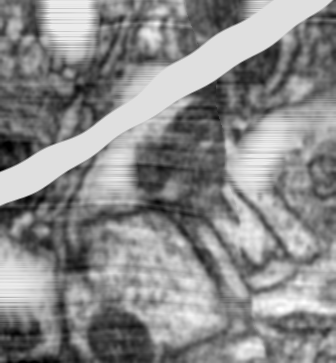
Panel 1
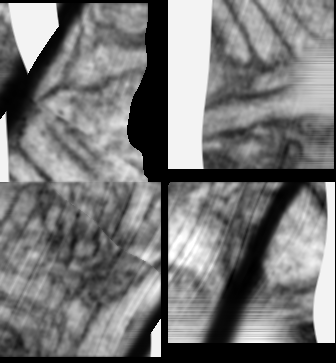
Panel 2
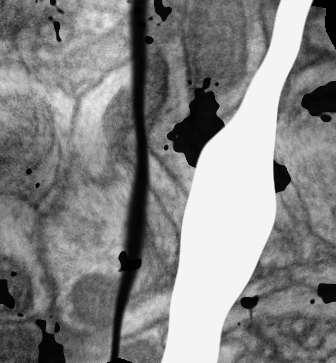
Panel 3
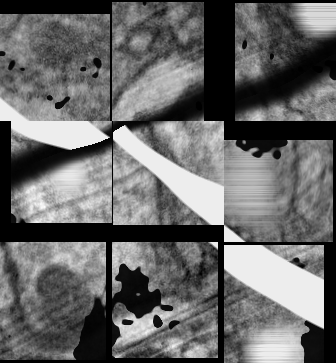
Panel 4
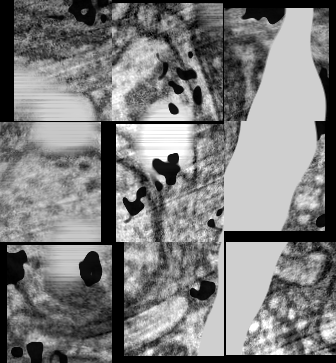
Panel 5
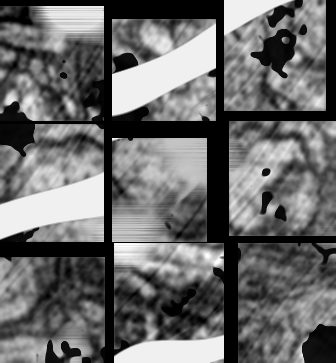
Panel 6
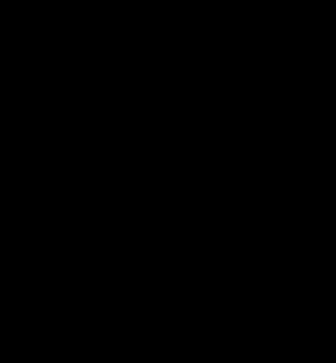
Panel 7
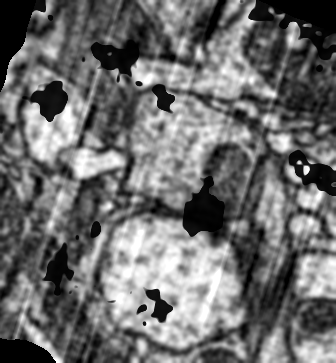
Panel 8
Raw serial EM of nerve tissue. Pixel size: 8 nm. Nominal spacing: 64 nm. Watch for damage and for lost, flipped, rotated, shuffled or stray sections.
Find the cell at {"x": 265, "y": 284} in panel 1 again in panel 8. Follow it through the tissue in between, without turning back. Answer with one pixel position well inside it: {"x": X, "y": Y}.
{"x": 312, "y": 199}

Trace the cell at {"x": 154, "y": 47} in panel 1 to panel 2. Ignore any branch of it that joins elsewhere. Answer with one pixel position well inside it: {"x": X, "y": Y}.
{"x": 134, "y": 221}

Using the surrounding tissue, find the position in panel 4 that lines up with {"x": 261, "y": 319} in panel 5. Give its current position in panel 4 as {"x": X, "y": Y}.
{"x": 210, "y": 324}

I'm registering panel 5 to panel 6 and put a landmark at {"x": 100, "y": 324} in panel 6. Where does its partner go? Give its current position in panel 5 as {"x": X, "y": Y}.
{"x": 183, "y": 280}

